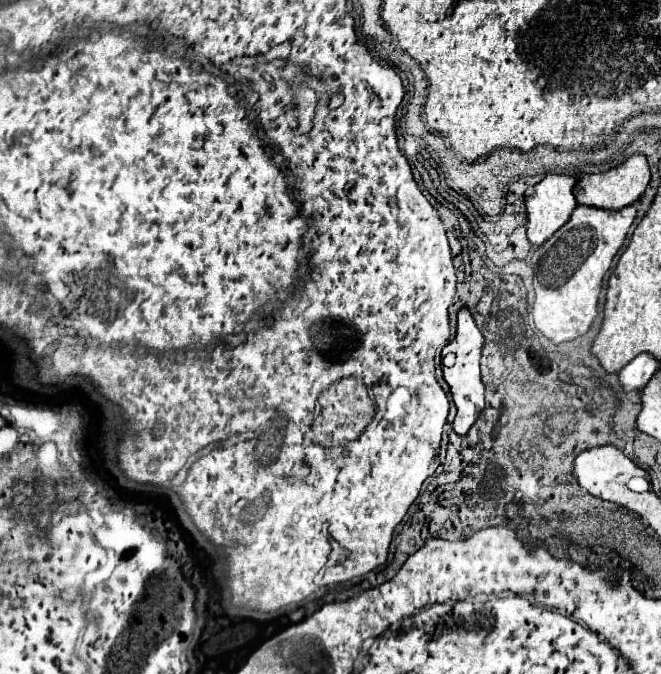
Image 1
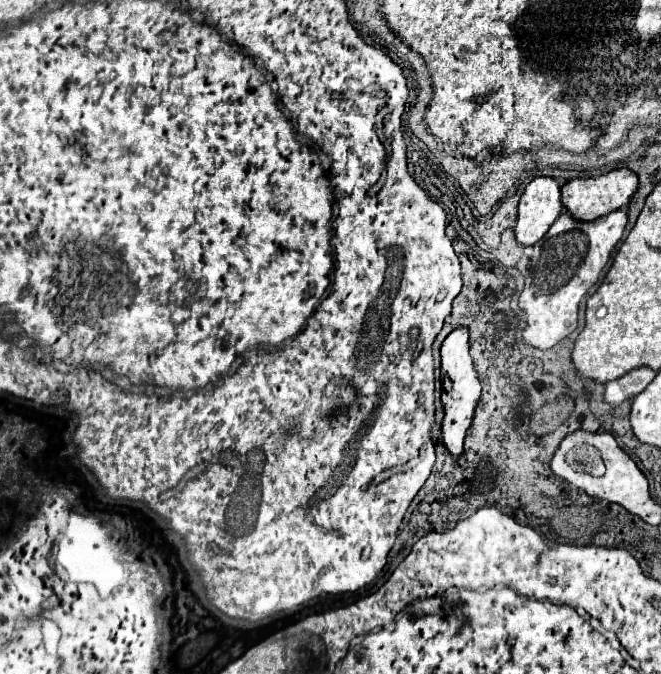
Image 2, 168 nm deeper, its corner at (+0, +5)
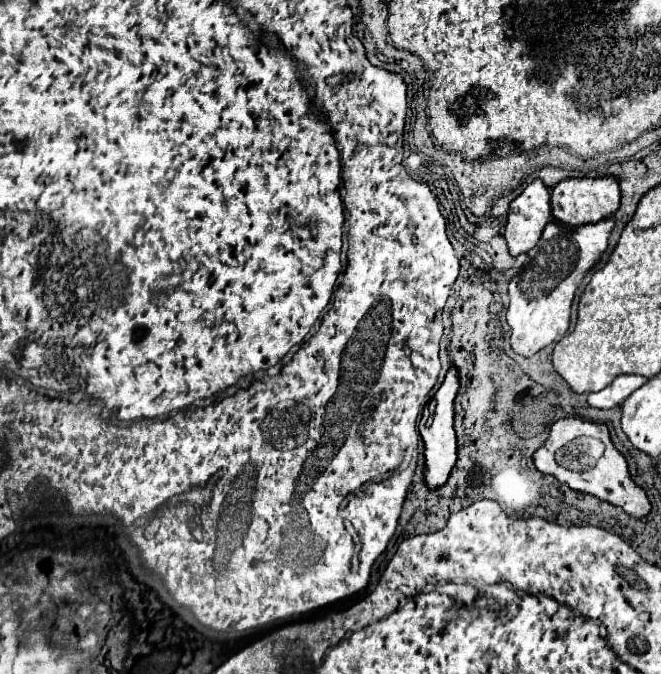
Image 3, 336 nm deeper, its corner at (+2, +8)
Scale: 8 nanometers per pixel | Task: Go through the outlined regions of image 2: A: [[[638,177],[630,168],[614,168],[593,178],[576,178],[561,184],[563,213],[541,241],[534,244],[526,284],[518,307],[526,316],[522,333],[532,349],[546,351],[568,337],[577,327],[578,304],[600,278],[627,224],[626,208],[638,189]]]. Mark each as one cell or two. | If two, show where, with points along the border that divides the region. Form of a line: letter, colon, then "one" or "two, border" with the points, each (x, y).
A: two, border (625, 210), (612, 210), (594, 220), (577, 220), (567, 211), (564, 211)

